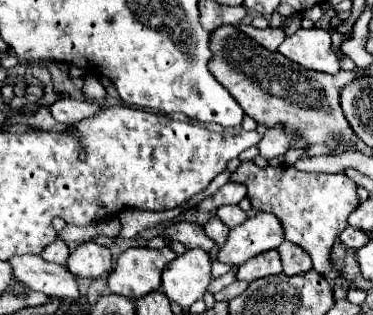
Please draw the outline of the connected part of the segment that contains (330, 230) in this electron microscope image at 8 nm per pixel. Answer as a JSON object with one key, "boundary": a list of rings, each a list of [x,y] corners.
{"boundary":[[[243,161],[239,169],[231,175],[231,181],[243,183],[247,187],[247,199],[251,201],[253,211],[267,211],[281,219],[285,241],[297,243],[313,259],[313,269],[323,277],[335,273],[335,285],[345,291],[355,285],[337,269],[333,263],[331,251],[337,235],[347,227],[347,217],[357,207],[357,185],[347,175],[337,173],[307,173],[299,171],[293,165],[277,167],[257,167],[253,161]]]}

